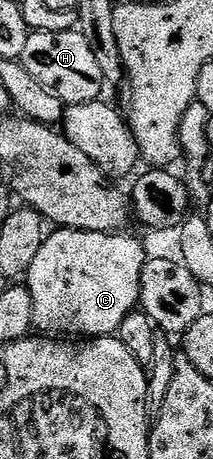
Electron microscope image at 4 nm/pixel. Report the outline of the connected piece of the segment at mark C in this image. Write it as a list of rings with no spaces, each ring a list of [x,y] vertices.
[[[55,229],[44,238],[41,250],[29,265],[25,276],[25,285],[33,297],[33,327],[36,332],[47,337],[111,337],[118,332],[121,321],[129,317],[132,311],[140,306],[139,294],[141,293],[141,273],[149,258],[148,252],[143,252],[143,247],[128,233],[112,233],[110,231],[73,231],[70,229]]]

